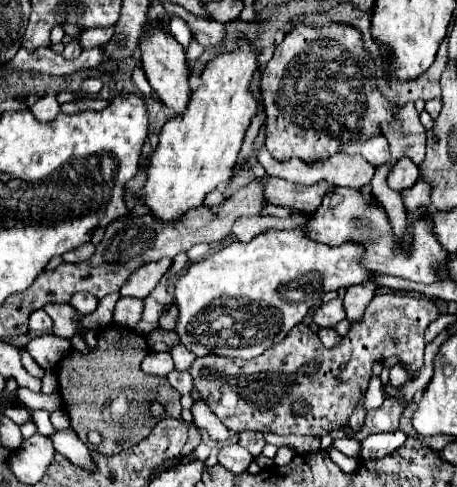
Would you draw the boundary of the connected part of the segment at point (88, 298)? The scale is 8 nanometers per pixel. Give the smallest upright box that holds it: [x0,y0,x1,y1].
[71,292,99,314]

